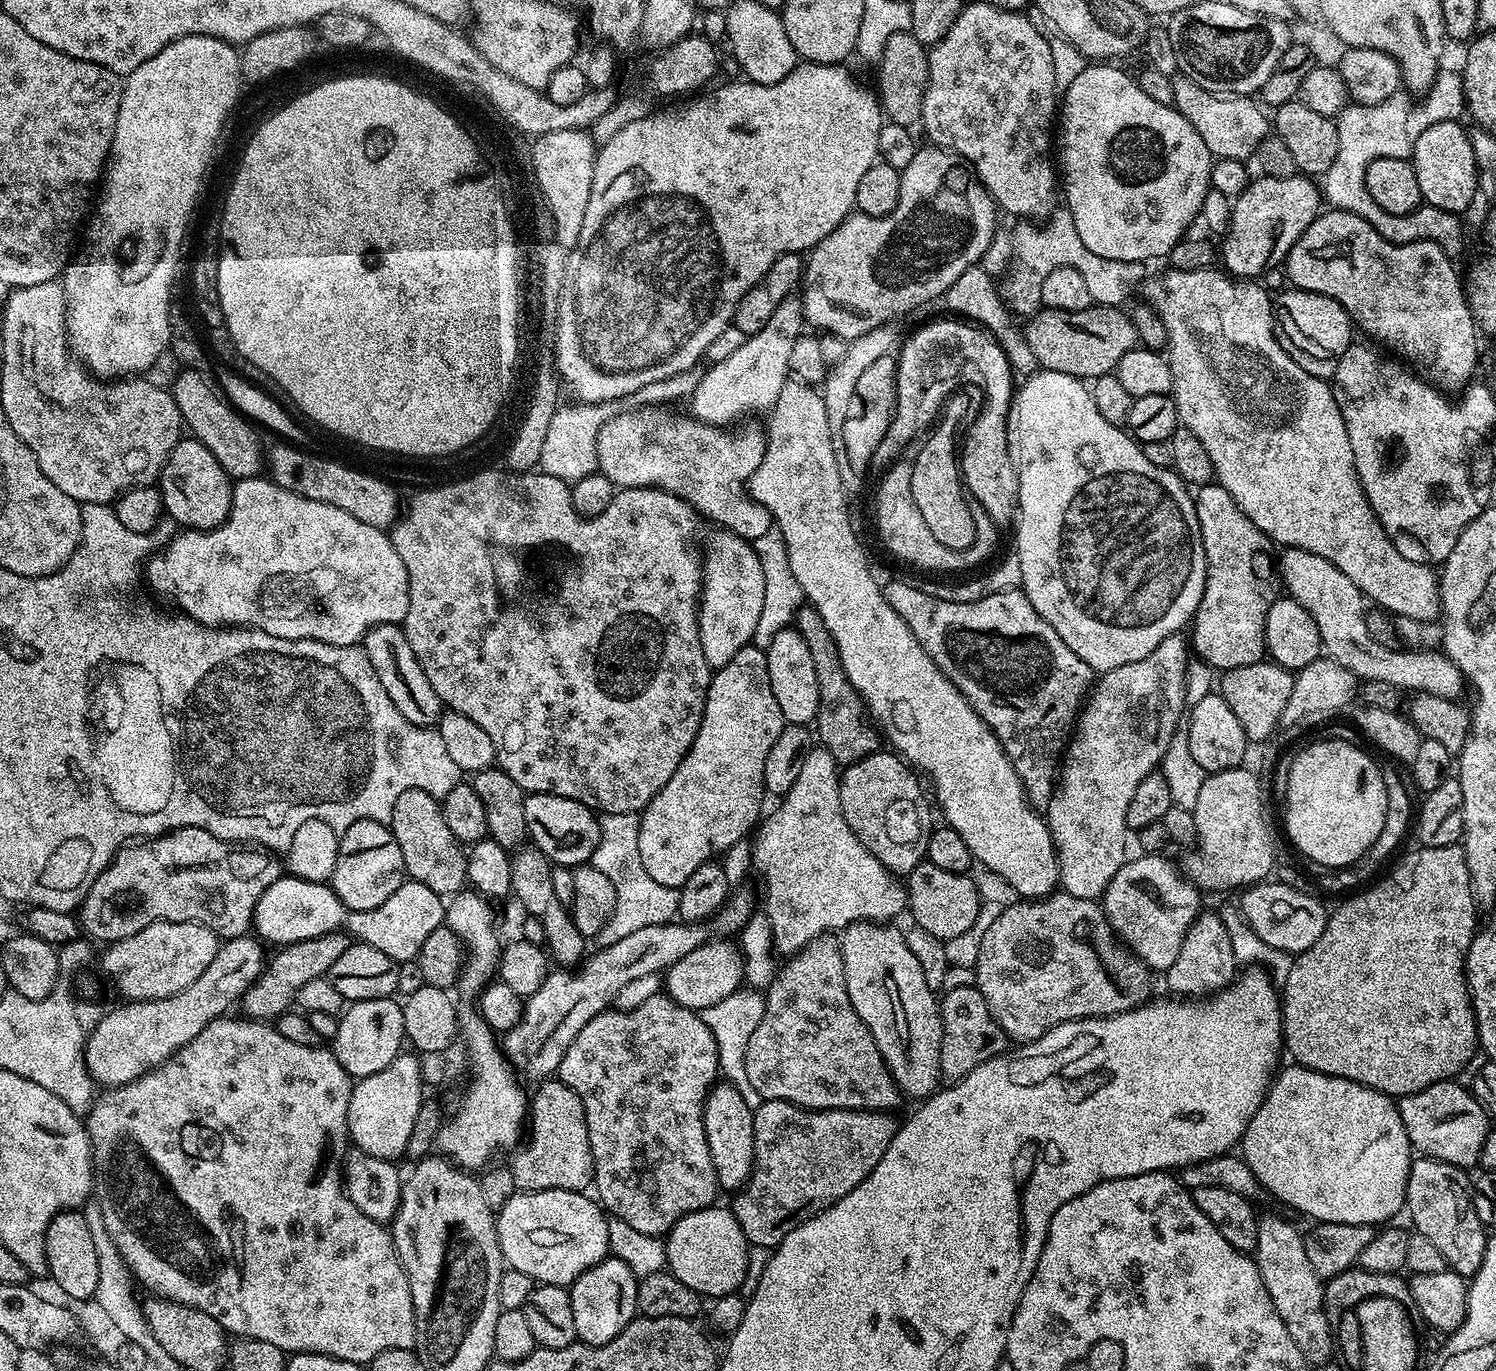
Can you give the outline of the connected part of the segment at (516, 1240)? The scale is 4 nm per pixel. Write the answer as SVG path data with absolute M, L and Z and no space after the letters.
M538 1190L537 1192L517 1191L495 1213L496 1233L504 1263L508 1268L529 1276L536 1284L558 1284L570 1286L590 1266L609 1255L608 1221L605 1209L591 1195L583 1191Z

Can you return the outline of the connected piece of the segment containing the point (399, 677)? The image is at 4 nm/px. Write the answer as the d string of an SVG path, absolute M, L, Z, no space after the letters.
M376 624L364 635L362 647L366 658L370 658L370 666L374 666L374 674L378 674L378 682L382 682L382 690L390 694L390 702L398 706L398 714L419 728L432 728L442 715L442 705L438 694L434 694L434 686L430 686L430 678L426 678L426 670L414 658L414 650L410 650L410 642L406 642L403 627L398 624Z

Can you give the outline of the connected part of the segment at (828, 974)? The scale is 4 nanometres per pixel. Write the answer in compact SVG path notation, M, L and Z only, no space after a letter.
M835 935L814 938L794 956L779 965L764 996L764 1013L758 1030L747 1033L744 1045L746 1078L758 1090L761 1101L788 1100L809 1110L862 1110L892 1112L902 1101L900 1087L884 1064L882 1054L866 1026L858 1018L846 994L842 950Z

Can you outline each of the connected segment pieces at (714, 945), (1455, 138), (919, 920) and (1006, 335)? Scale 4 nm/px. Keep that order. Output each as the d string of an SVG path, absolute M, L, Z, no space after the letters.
M710 938L705 944L699 944L686 958L674 962L667 972L663 973L663 991L678 1004L693 1010L709 1008L722 998L730 998L730 994L741 991L745 983L744 954L735 943L728 938Z
M1443 120L1426 130L1418 137L1418 142L1410 150L1410 159L1414 166L1414 174L1418 174L1418 190L1420 199L1429 208L1446 210L1464 214L1472 204L1472 199L1477 199L1478 185L1476 183L1476 163L1474 162L1474 146L1470 146L1468 137L1469 129L1463 128L1463 123L1455 120Z
M927 862L914 866L914 870L906 877L907 911L910 916L912 912L911 923L926 930L926 934L934 934L934 938L945 942L971 933L980 919L982 896L970 877L962 872L942 870L942 866Z
M972 265L949 286L944 295L944 303L946 302L947 306L954 311L951 313L982 325L992 338L999 342L1013 371L1019 377L1027 378L1039 371L1039 364L1030 344L1026 342L1023 329L1018 324L1016 326L1015 317L995 284L997 284L995 279L981 265Z

